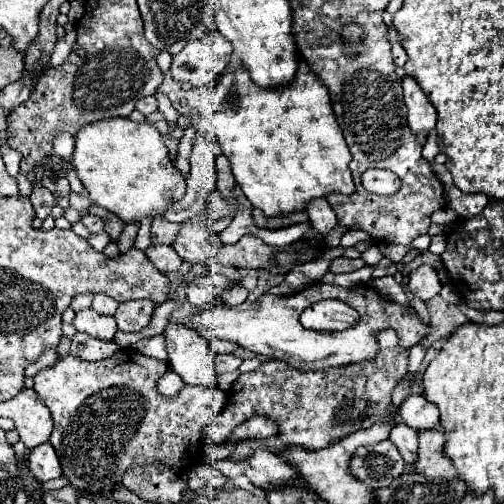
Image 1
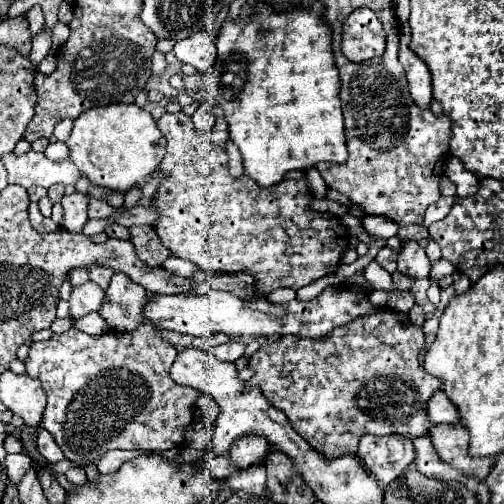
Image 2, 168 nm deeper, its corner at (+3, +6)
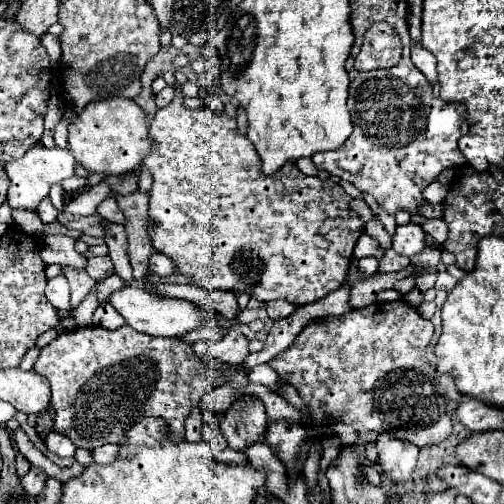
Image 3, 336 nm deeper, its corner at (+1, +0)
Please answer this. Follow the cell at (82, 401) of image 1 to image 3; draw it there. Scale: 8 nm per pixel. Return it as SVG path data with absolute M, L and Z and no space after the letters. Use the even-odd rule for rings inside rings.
M88 325L62 333L42 349L34 371L46 375L52 385L52 407L56 411L54 431L70 437L76 447L84 447L88 451L106 443L120 445L130 425L142 417L166 419L170 437L174 441L182 441L184 419L190 415L192 407L198 405L206 391L224 383L224 373L218 371L216 365L208 365L198 359L192 345L182 341L182 337L150 337L134 331L128 325L118 329Z

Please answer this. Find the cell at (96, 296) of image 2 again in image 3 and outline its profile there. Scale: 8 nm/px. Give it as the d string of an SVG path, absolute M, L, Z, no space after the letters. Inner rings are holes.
M62 265L62 275L70 283L70 303L72 303L72 307L76 307L88 295L90 287L94 287L96 281L84 269L74 269L74 267L66 267L66 265Z

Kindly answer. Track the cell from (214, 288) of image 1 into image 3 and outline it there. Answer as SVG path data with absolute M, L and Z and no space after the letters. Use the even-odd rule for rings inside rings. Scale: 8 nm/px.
M154 251L150 255L150 271L154 271L156 275L160 277L166 277L166 275L174 275L174 267L172 267L172 259Z

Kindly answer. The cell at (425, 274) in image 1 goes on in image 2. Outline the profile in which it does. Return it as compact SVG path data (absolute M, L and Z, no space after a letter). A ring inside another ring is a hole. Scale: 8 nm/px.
M406 241L400 249L398 271L412 279L424 279L430 275L430 259L416 241Z

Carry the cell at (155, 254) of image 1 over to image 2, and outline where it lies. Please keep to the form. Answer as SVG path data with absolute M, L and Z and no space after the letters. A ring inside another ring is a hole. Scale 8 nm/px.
M142 225L142 227L130 227L130 239L136 247L138 257L150 265L150 267L162 267L162 263L172 255L160 241L158 233L154 231L154 227L150 225Z

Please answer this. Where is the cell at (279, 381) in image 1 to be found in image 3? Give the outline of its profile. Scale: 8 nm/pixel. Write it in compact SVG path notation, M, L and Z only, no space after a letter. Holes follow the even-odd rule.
M404 301L372 303L364 307L362 315L360 309L352 309L338 317L328 315L322 319L312 319L308 325L304 325L296 341L276 359L272 359L270 365L276 369L280 379L290 381L298 389L300 397L314 413L316 435L326 435L328 429L332 429L332 425L328 425L324 419L324 413L332 413L346 425L356 425L360 429L360 447L368 441L368 433L384 433L408 425L420 425L422 421L436 421L442 415L452 417L456 413L462 393L458 391L454 377L448 373L438 373L426 357L426 349L433 333L433 324L420 317L420 313ZM360 419L378 419L378 431L366 431Z

